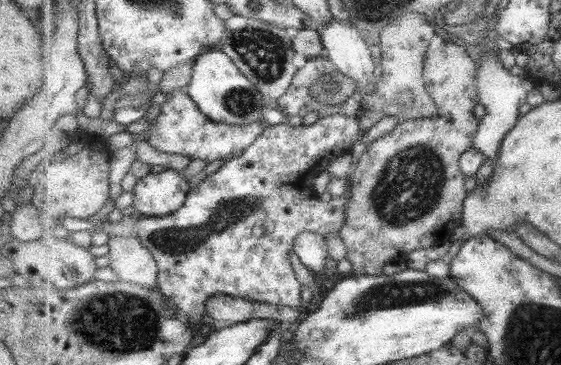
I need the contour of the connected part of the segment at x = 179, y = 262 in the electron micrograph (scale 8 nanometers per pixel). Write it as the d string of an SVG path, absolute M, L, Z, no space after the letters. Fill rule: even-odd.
M333 114L333 116L320 117L315 124L309 126L303 124L293 126L286 121L278 125L266 126L263 134L249 148L243 150L239 157L227 160L217 171L208 175L199 183L195 189L191 189L185 205L180 210L168 216L161 217L137 215L137 224L135 226L137 238L142 243L142 246L148 249L158 262L157 289L168 298L169 302L173 302L177 306L177 314L179 314L179 318L183 322L197 323L201 321L201 318L205 316L205 312L207 313L207 300L219 294L244 298L255 302L267 302L267 304L275 304L277 306L289 306L293 308L305 306L303 296L301 296L303 286L301 286L301 282L297 280L297 276L293 272L289 252L291 252L291 249L294 249L295 240L303 232L315 232L328 239L328 236L331 234L339 234L342 227L345 226L347 218L345 214L348 213L350 197L343 195L336 199L332 198L329 202L323 202L314 188L313 179L319 173L325 171L334 158L339 158L339 156L343 156L345 153L351 154L353 146L362 142L363 134L366 130L361 130L362 127L359 128L361 120L358 122L357 117Z

